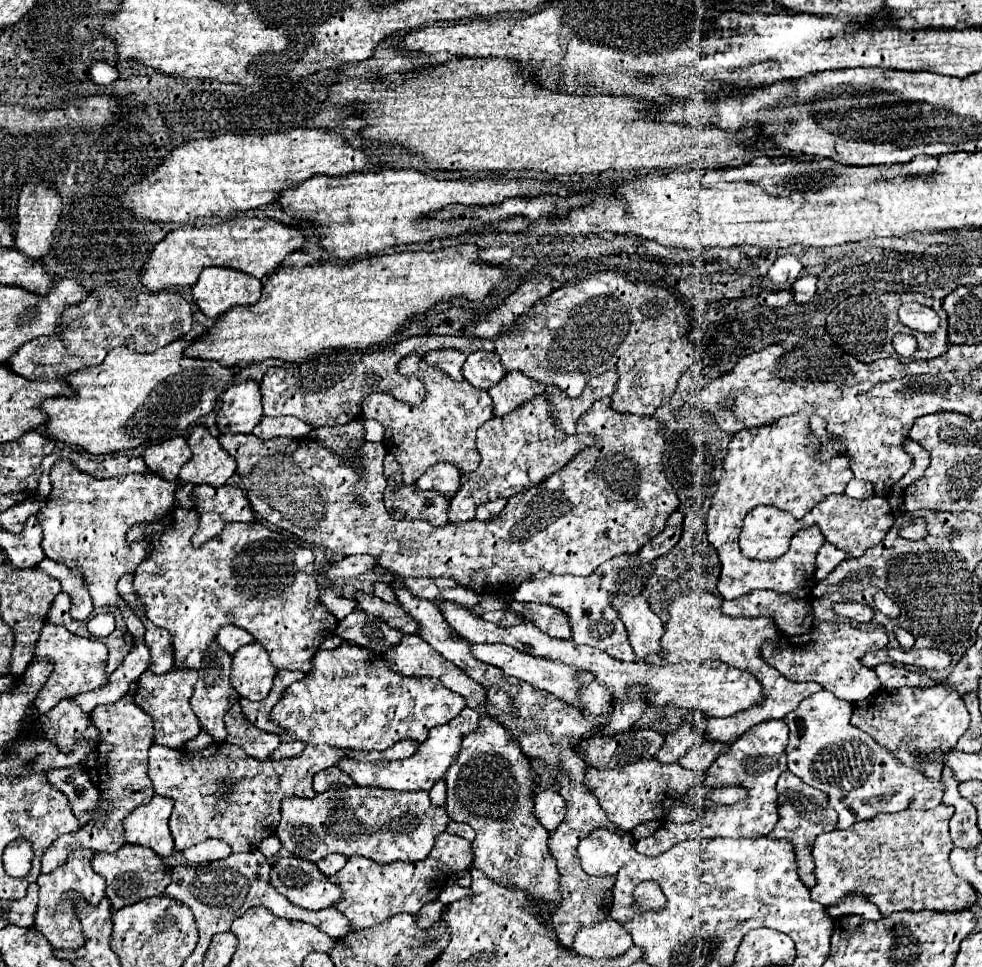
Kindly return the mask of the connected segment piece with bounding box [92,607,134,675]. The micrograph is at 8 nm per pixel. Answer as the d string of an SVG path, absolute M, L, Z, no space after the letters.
M112 607L112 609L96 609L92 615L96 615L96 613L112 613L116 617L116 629L108 637L100 637L100 641L108 647L106 675L112 675L120 667L124 657L130 653L130 649L134 647L134 637L124 627L124 617L120 615L120 609L116 609L116 607Z

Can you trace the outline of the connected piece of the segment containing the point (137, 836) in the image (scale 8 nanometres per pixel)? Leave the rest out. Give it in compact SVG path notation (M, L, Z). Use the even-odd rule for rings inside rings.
M154 795L150 803L136 807L124 819L124 835L132 845L144 845L156 851L160 857L170 857L174 851L174 839L168 829L168 817L172 813L172 799Z

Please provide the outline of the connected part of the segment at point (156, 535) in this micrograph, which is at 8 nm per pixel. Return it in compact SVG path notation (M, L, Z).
M174 507L164 519L152 525L136 525L128 531L128 541L136 541L142 535L148 535L152 551L150 557L140 563L140 569L134 573L134 589L140 603L146 607L148 619L170 631L174 645L176 667L200 669L202 657L216 633L224 625L236 625L246 629L254 639L268 651L270 661L276 669L290 669L308 673L312 669L312 657L316 647L324 639L334 635L338 619L318 601L318 583L314 579L314 555L308 547L298 545L280 531L274 531L258 521L252 523L228 523L224 531L194 549L190 537L198 527L198 515L192 509Z

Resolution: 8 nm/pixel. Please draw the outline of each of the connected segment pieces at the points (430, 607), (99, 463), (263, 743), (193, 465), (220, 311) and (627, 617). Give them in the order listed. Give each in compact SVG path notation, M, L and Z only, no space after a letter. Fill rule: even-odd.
M394 587L394 593L396 593L400 605L404 607L404 611L408 611L420 623L418 635L424 637L424 641L428 641L444 659L452 661L456 667L460 667L464 673L468 673L468 677L472 677L476 683L480 683L486 689L486 713L496 723L506 727L508 733L512 733L512 737L522 747L524 755L528 755L530 759L542 761L546 765L546 771L560 785L558 793L566 801L566 817L558 825L558 829L550 833L550 843L548 843L554 859L558 861L560 903L552 905L550 913L552 913L552 925L554 925L560 941L566 943L566 947L570 947L576 931L582 925L602 921L610 913L610 907L612 907L614 877L610 877L610 875L600 875L600 877L586 875L580 867L580 859L576 853L580 839L584 839L588 833L602 829L602 827L606 827L608 831L620 831L614 823L608 821L604 809L600 807L600 803L592 795L592 789L584 783L588 765L576 747L594 735L594 725L576 707L562 701L560 697L556 697L548 691L536 689L530 683L520 681L516 677L508 677L498 667L492 667L492 665L486 665L486 663L480 663L478 659L474 659L470 655L468 643L454 635L454 631L444 621L436 603L416 599L416 597L408 595L408 591L404 591L402 587Z
M62 449L62 451L50 453L42 461L42 475L40 475L38 491L36 491L38 499L42 499L42 497L46 499L50 489L52 489L50 479L48 479L48 471L50 471L52 463L58 457L70 459L72 463L76 463L76 467L80 471L84 471L88 475L94 475L94 477L114 477L114 475L124 475L124 473L146 473L146 463L140 457L130 457L130 455L124 455L124 453L114 453L114 455L108 455L106 459L90 459L88 455L82 455L78 451Z
M238 703L232 705L232 709L224 717L224 721L226 721L226 731L228 731L226 741L240 745L246 751L246 755L250 755L250 757L268 761L270 753L280 745L280 737L276 737L272 733L264 733L254 723L250 723L242 715Z
M204 425L192 429L188 445L192 449L192 459L180 469L182 481L222 487L234 475L236 461L220 447L218 437L214 437Z
M206 267L192 287L194 303L208 317L220 317L236 305L252 305L260 299L262 283L228 267Z
M614 593L612 607L626 625L636 661L642 661L644 655L650 655L652 651L656 651L656 647L660 647L664 625L642 595L628 597L624 593Z

